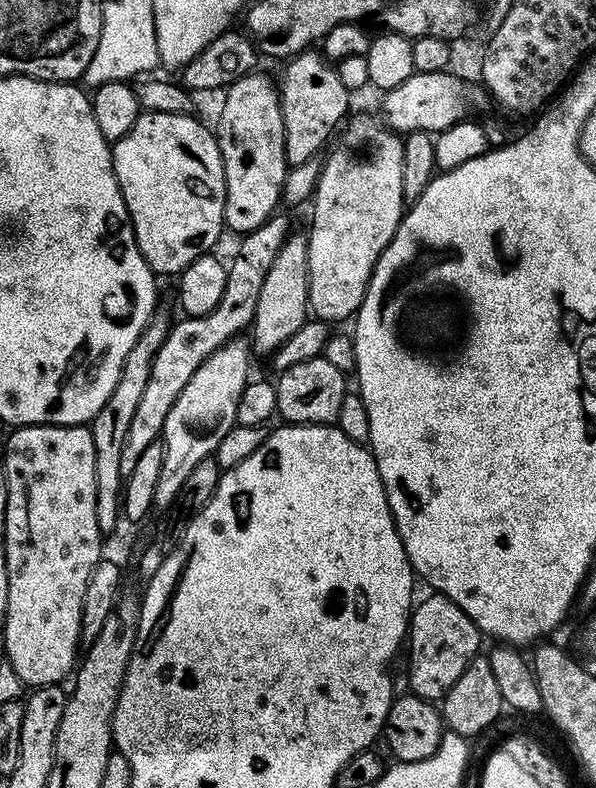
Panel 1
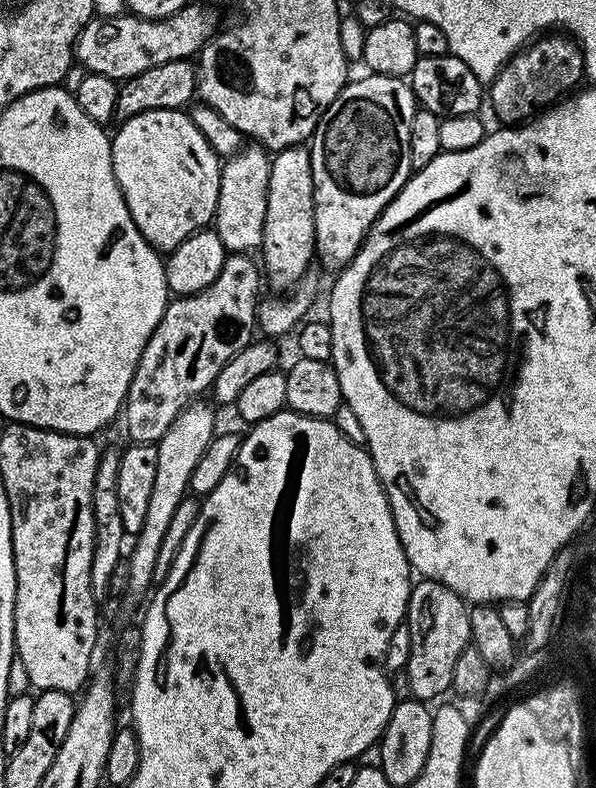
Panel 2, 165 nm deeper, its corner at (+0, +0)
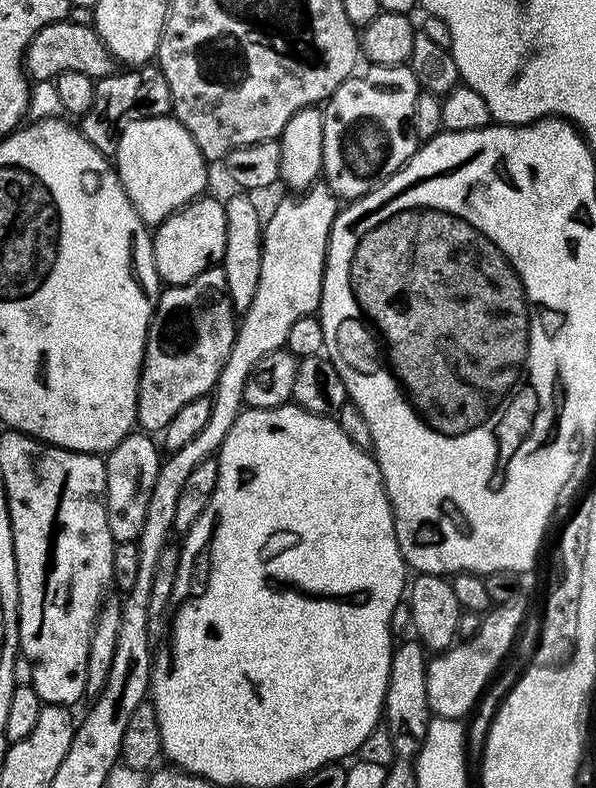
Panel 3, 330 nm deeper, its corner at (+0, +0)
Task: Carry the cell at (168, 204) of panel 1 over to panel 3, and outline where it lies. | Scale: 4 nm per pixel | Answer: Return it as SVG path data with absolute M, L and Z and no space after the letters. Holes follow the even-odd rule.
M171 115L151 116L145 120L135 120L118 133L120 141L116 147L114 167L130 202L140 219L149 226L161 224L170 214L174 214L182 206L205 195L208 184L209 161L204 159L202 150L190 138L186 126L182 126Z

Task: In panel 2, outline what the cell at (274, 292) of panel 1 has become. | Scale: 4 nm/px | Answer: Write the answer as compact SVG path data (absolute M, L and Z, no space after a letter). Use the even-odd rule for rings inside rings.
M307 147L287 148L271 157L263 252L262 272L272 290L291 290L309 275L308 266L316 256L316 231L312 153Z

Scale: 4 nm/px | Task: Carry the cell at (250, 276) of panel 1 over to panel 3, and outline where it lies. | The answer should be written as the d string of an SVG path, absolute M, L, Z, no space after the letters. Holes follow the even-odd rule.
M223 267L208 268L189 284L161 291L148 327L144 365L140 367L136 422L145 433L163 433L186 402L211 393L226 358L230 358L237 327L238 313L232 306L230 290L226 290Z

